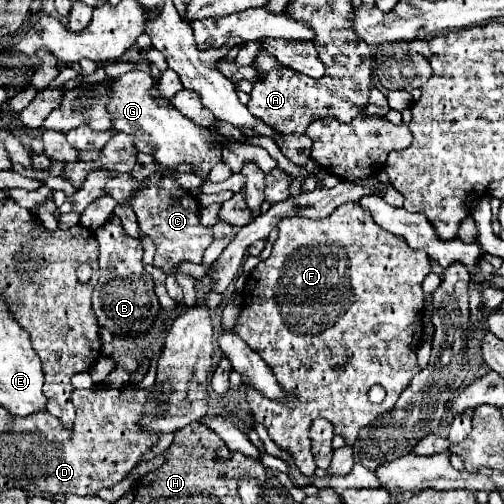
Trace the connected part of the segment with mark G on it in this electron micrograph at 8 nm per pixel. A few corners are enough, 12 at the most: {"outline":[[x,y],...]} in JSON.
{"outline":[[150,71],[112,79],[112,127],[160,165],[206,181],[220,163],[206,127],[150,95]]}

